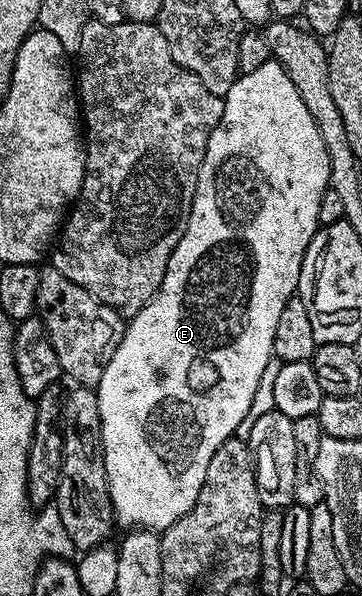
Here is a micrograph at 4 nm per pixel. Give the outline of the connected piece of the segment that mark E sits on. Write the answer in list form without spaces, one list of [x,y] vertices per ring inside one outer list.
[[[270,60],[253,72],[240,73],[235,79],[233,88],[229,88],[227,97],[223,99],[223,119],[219,121],[217,128],[213,128],[209,136],[207,151],[197,172],[197,184],[193,192],[193,204],[187,227],[177,248],[173,248],[169,256],[167,271],[161,280],[159,290],[151,301],[144,304],[126,323],[121,344],[104,368],[97,387],[99,444],[103,448],[107,491],[118,525],[120,522],[121,525],[127,526],[123,528],[162,532],[168,530],[178,518],[185,516],[185,512],[193,508],[205,484],[205,472],[209,468],[209,460],[213,460],[213,452],[217,452],[217,448],[221,448],[221,444],[225,444],[225,440],[234,435],[241,420],[245,420],[245,412],[249,412],[253,392],[257,392],[257,384],[261,384],[261,376],[275,353],[273,336],[277,333],[277,320],[287,301],[296,297],[305,252],[320,227],[321,196],[330,185],[329,152],[325,148],[325,140],[321,140],[317,124],[313,124],[313,116],[309,116],[309,108],[305,108],[301,96],[295,91],[293,80],[289,80],[289,76],[283,71],[282,64]]]

